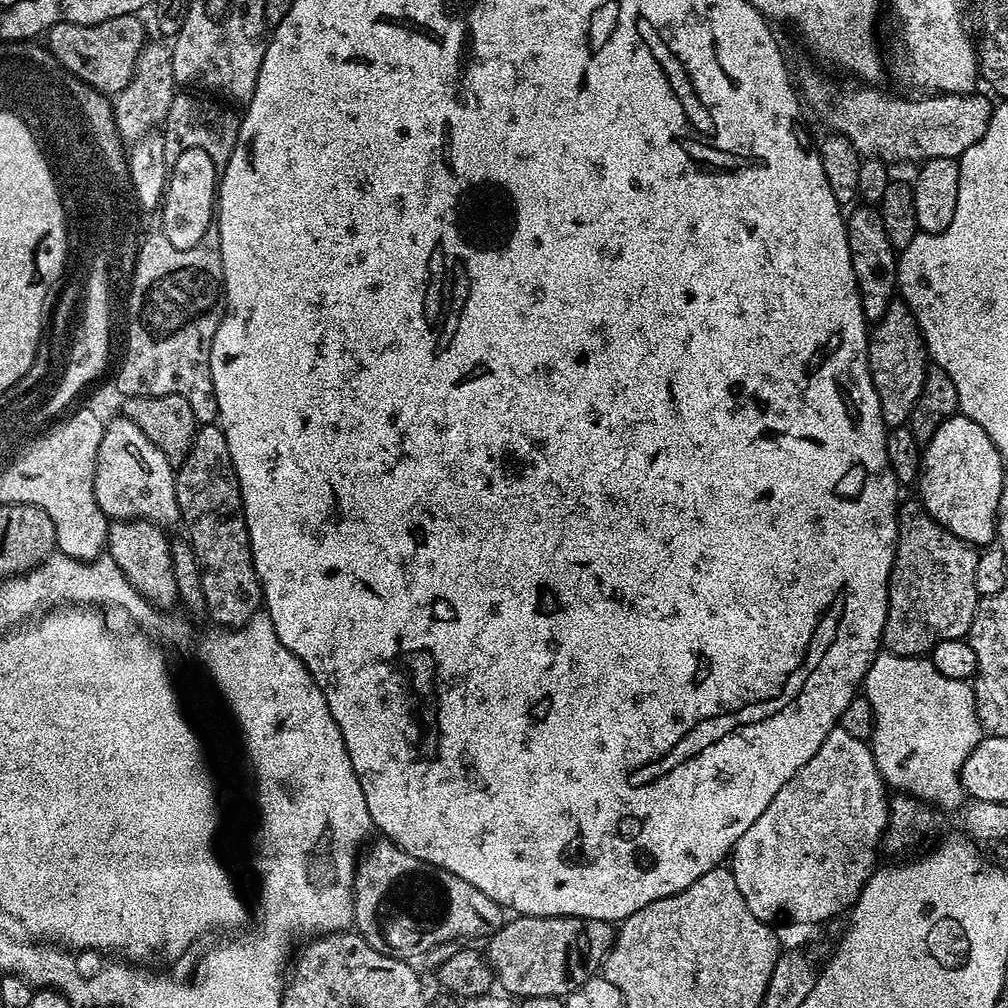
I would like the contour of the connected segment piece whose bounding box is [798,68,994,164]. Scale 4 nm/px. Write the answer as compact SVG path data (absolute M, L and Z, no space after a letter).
M804 68L798 76L798 88L803 99L831 127L833 133L843 135L862 156L891 162L921 163L934 158L956 160L990 126L993 101L977 94L932 94L918 100L887 96L876 86L864 82L839 84L812 68Z

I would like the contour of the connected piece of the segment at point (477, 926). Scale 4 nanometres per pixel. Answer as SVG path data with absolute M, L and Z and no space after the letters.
M387 838L373 839L359 857L356 877L352 883L352 897L354 928L358 935L374 950L378 950L378 954L409 962L415 961L415 956L416 959L423 957L432 946L452 941L472 942L475 936L487 938L506 922L505 909L494 902L490 894L482 894L482 890L478 890L478 886L470 886L470 882L462 882L458 874L450 874L438 866L406 854L406 850Z

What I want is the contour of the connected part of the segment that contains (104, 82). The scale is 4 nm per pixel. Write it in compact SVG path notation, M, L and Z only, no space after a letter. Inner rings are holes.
M139 15L119 16L97 24L55 24L46 33L46 47L52 57L70 74L74 74L82 83L88 84L94 90L105 94L115 94L122 91L130 82L136 69L140 52L144 49L144 24Z

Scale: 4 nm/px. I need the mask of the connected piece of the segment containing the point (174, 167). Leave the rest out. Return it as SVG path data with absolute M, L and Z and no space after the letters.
M189 145L175 158L170 166L167 188L162 201L162 224L160 230L166 234L170 244L186 250L196 246L212 226L218 194L218 165L196 145Z

